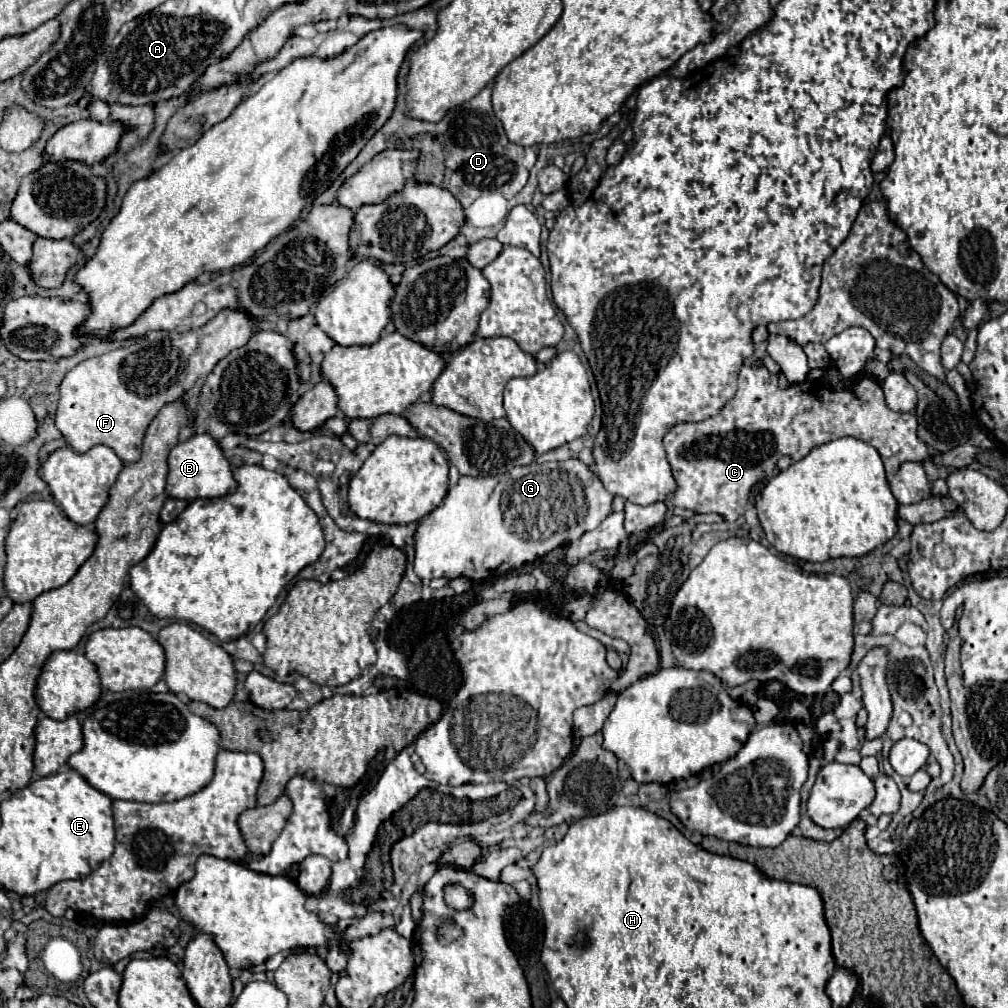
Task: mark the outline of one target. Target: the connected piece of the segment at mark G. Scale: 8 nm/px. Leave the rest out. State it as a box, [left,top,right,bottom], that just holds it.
[415,460,613,582]

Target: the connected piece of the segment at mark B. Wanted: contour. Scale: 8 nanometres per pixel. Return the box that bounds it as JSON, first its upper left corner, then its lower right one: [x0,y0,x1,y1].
[165,434,237,500]

